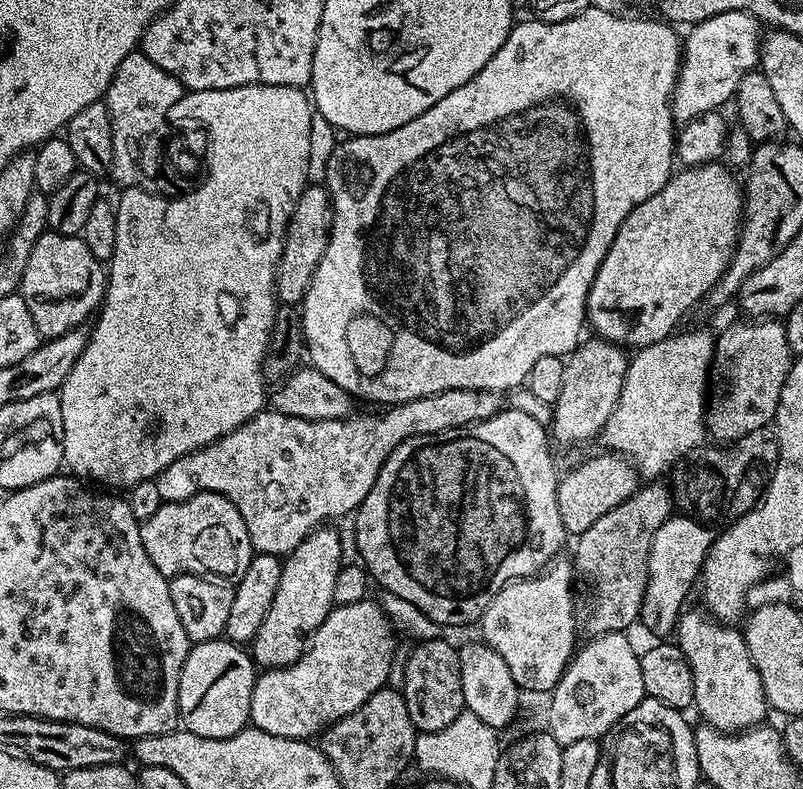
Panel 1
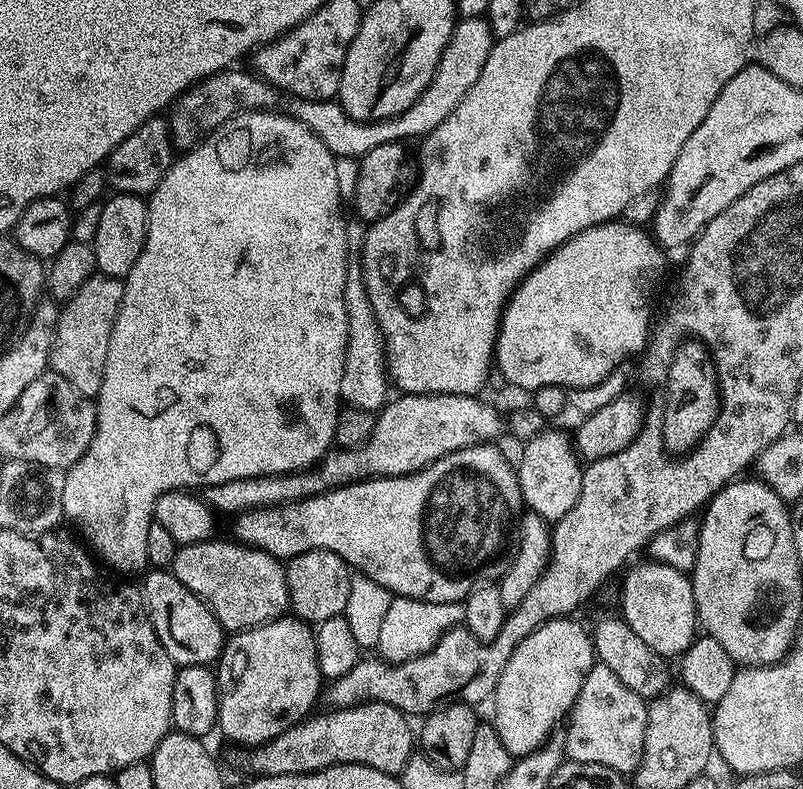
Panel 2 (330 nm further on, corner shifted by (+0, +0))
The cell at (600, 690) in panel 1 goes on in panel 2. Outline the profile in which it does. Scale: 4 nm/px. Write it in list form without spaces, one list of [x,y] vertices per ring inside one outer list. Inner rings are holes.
[[[596,662],[586,674],[581,692],[567,717],[568,733],[562,739],[562,751],[574,762],[594,762],[598,766],[610,766],[610,770],[635,773],[642,762],[647,721],[645,700],[623,682],[618,682],[610,666]]]

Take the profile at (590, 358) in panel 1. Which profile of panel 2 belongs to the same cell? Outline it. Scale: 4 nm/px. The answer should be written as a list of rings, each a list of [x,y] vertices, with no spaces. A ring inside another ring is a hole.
[[[546,430],[523,445],[524,453],[520,464],[515,465],[516,476],[520,479],[520,489],[524,498],[524,507],[529,512],[538,514],[542,519],[555,522],[570,514],[570,506],[578,502],[582,490],[582,478],[585,465],[574,451],[574,440],[564,432]]]

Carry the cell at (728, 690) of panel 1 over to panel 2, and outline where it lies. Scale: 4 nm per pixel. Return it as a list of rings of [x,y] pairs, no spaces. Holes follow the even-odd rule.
[[[647,563],[640,564],[637,568],[629,567],[623,573],[624,589],[620,592],[619,611],[624,621],[634,630],[634,634],[638,634],[638,638],[642,638],[642,642],[646,642],[650,650],[665,658],[679,658],[698,636],[692,581],[685,573],[670,566]]]

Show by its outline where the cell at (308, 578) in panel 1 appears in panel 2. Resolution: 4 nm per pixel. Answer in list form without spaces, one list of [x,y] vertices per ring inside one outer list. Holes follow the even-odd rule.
[[[281,618],[278,620],[271,620],[268,624],[260,624],[257,628],[247,628],[245,632],[238,632],[227,637],[224,651],[220,654],[218,667],[215,669],[216,686],[220,689],[220,701],[218,702],[218,714],[216,719],[218,721],[218,732],[221,732],[226,739],[232,740],[233,745],[236,746],[255,746],[257,744],[265,744],[270,742],[278,734],[282,734],[290,726],[294,726],[299,720],[305,719],[317,707],[318,701],[322,696],[322,677],[318,670],[318,650],[316,649],[316,634],[313,625],[299,619]]]

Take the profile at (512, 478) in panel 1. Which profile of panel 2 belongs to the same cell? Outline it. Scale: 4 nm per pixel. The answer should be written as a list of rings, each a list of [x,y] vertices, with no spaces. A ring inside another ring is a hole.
[[[490,443],[454,450],[411,476],[369,478],[293,504],[241,512],[231,521],[231,535],[247,548],[261,548],[281,562],[293,560],[303,552],[327,550],[338,554],[349,569],[369,576],[378,586],[386,586],[393,597],[459,604],[475,588],[503,578],[516,556],[524,498],[513,461],[508,461],[496,447]]]

